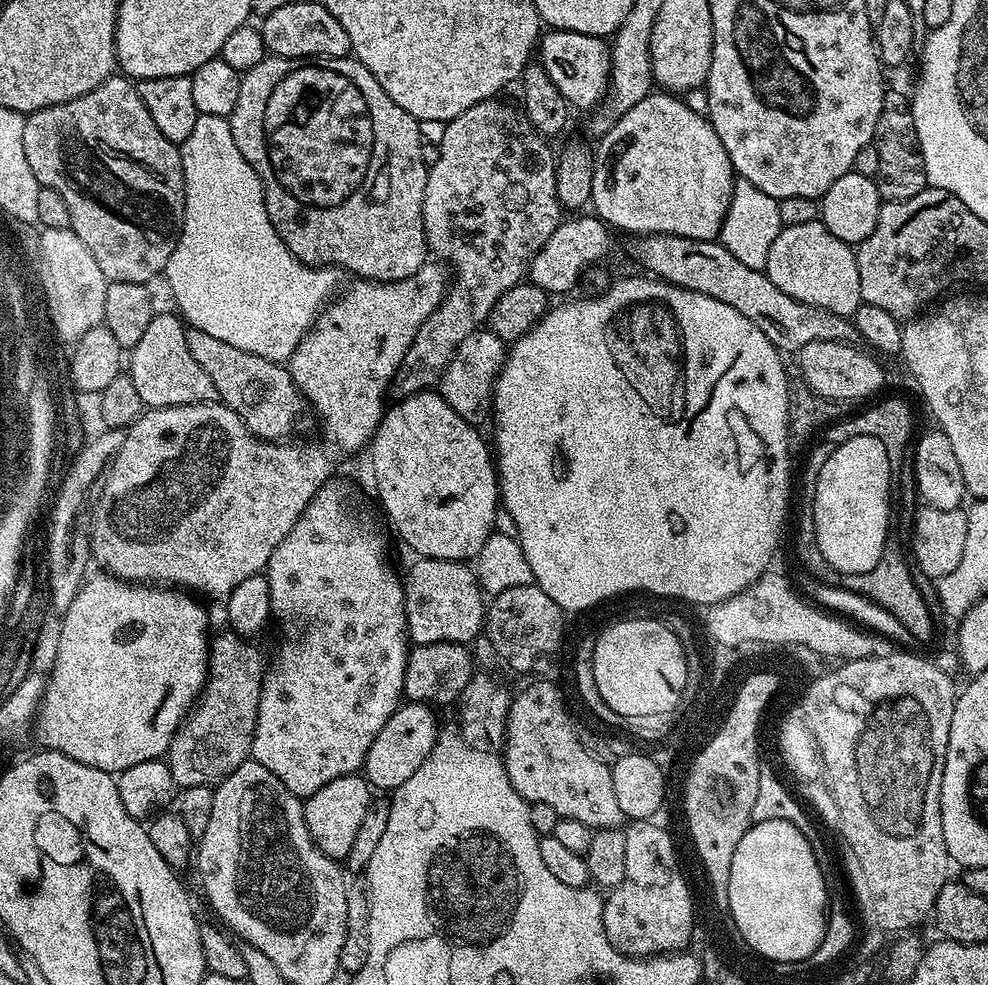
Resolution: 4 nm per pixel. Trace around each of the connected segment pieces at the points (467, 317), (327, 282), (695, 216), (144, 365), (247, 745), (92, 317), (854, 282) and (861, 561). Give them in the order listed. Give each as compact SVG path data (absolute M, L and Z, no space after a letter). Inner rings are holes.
M493 98L478 102L474 106L470 106L470 110L462 110L462 114L458 114L453 120L445 123L444 133L438 147L435 149L435 152L437 151L436 161L431 161L428 177L426 178L426 194L422 198L422 222L424 223L424 237L428 240L429 249L433 253L437 252L442 259L449 260L456 267L456 277L452 280L452 289L449 292L447 289L443 293L442 299L437 303L434 314L430 314L430 318L426 318L426 322L422 322L406 358L400 364L400 370L396 373L394 380L395 383L400 383L401 393L419 392L425 385L432 386L439 381L440 376L444 373L444 368L452 360L456 345L462 342L462 338L466 338L471 332L477 331L487 321L492 309L494 309L496 300L501 298L502 294L525 279L532 263L532 257L538 250L542 250L542 246L550 238L550 234L554 234L554 230L560 225L562 209L556 193L557 161L554 159L554 152L548 149L548 144L549 141L536 132L531 122L524 117L523 111L517 105L515 108L514 105L507 104L504 98Z
M197 115L194 130L190 130L190 138L186 138L186 142L179 145L179 149L182 158L182 170L184 171L184 222L180 225L180 237L176 239L174 254L170 254L170 262L165 266L162 273L163 279L168 279L168 288L172 291L177 306L180 307L178 309L179 315L191 327L210 334L210 338L214 338L218 342L230 342L230 346L238 346L238 350L258 354L267 360L287 362L294 354L300 339L307 334L316 317L320 315L326 301L337 291L337 269L332 266L303 264L282 242L282 238L278 238L278 234L266 214L264 191L260 185L258 174L254 174L250 162L246 162L246 158L242 158L242 154L232 137L232 125L225 117Z
M664 90L649 92L642 102L638 102L638 106L626 110L610 131L599 137L594 148L590 204L596 207L595 215L613 229L716 240L728 217L733 191L732 163L707 115L694 111L679 95Z
M157 311L150 326L146 326L142 333L142 338L130 349L130 375L134 390L138 390L138 398L142 398L148 408L202 404L217 399L214 382L206 378L206 370L202 370L202 366L194 362L194 357L186 346L185 327L185 321L179 315L171 316L168 312Z
M231 630L225 631L225 633L225 636L220 636L217 640L215 637L215 639L211 641L208 650L208 680L204 683L204 688L200 691L200 698L196 701L192 711L185 716L184 720L180 723L180 729L173 734L172 741L170 742L170 746L166 753L166 763L170 770L170 774L172 775L172 783L180 790L189 788L190 786L215 786L219 784L220 781L227 778L231 772L238 770L238 766L242 766L245 760L249 759L252 751L252 739L254 738L254 726L256 725L256 719L258 718L258 702L260 701L262 686L264 685L266 660L264 664L264 656L254 645L252 645L254 643L245 642Z
M71 227L46 228L39 233L38 245L42 262L41 278L44 289L44 301L51 320L51 330L57 337L75 342L94 326L104 322L106 290L109 281L98 270L94 254L82 246L82 238L74 234Z
M819 219L803 226L781 227L774 246L770 246L768 267L770 282L790 298L810 306L822 306L851 318L861 304L862 282L858 278L858 262L853 245L834 238Z
M851 437L835 445L817 474L813 498L816 546L825 565L837 568L840 574L859 576L885 559L884 543L890 540L888 498L892 489L890 458L878 438Z

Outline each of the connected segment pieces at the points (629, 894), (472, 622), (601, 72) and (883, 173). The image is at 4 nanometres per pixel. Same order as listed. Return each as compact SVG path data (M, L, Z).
M651 819L633 820L626 828L626 874L617 888L611 889L604 900L604 929L606 938L625 956L634 956L637 958L647 958L657 954L671 954L689 947L688 939L692 936L692 892L688 889L688 884L684 881L684 876L680 873L680 860L676 857L676 844L672 841L672 836L660 824L652 824Z
M426 556L413 561L408 568L408 577L405 575L402 580L409 641L413 645L438 642L471 645L472 639L478 634L481 635L486 619L486 596L476 580L475 571L467 563L458 560L439 560Z
M548 30L538 44L538 60L544 65L550 82L568 99L569 105L592 110L605 99L608 79L612 73L612 54L609 45L599 36L577 32Z
M885 91L882 98L882 114L878 114L878 126L874 143L878 150L878 174L874 177L881 201L902 202L914 198L923 188L929 187L929 165L922 158L918 142L918 130L914 126L912 102L900 92Z

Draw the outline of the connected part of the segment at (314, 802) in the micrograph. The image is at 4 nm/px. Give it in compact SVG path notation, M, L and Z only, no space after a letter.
M360 774L334 778L334 782L326 782L322 790L307 797L303 801L304 821L318 850L322 850L322 854L326 854L331 860L343 861L350 854L350 846L354 846L354 838L358 838L362 818L366 818L366 810L373 799L373 789Z

